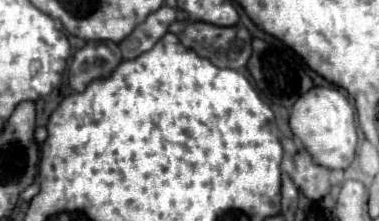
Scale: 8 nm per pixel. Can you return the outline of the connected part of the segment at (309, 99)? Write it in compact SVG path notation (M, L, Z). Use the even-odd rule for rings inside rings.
M313 87L291 109L289 127L309 151L313 163L327 169L347 169L355 155L357 145L357 129L355 129L355 109L347 101L347 97L335 87Z

